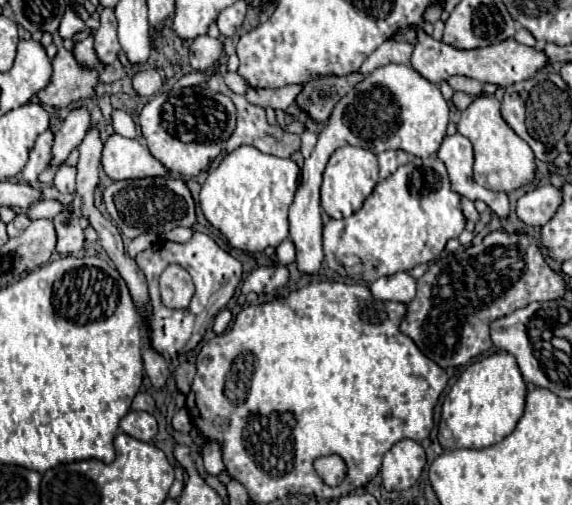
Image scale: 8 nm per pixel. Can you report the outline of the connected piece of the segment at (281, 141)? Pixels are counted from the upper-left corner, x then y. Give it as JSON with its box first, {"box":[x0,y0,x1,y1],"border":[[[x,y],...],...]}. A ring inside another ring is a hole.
{"box":[207,76,301,158],"border":[[[211,76],[207,86],[215,92],[221,92],[225,96],[229,96],[237,108],[237,128],[235,132],[231,134],[231,138],[227,140],[227,146],[225,146],[225,152],[233,152],[235,148],[243,146],[243,144],[249,144],[249,146],[255,146],[257,150],[265,152],[265,154],[271,154],[271,156],[279,156],[279,158],[291,158],[295,152],[301,150],[301,138],[297,134],[291,134],[287,130],[283,130],[279,124],[269,124],[267,122],[267,116],[265,116],[265,110],[261,106],[255,106],[251,104],[245,96],[237,96],[233,90],[227,88],[223,76]]]}

